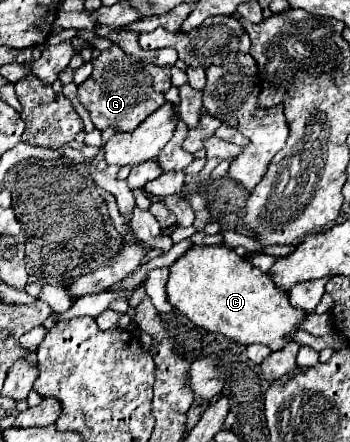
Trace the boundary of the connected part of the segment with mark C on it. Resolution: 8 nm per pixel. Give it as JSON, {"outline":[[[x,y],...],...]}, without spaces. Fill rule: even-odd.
{"outline":[[[192,245],[168,271],[168,303],[184,313],[196,327],[222,333],[242,345],[262,343],[270,347],[270,351],[280,351],[288,343],[284,335],[296,331],[306,315],[290,305],[288,295],[272,283],[268,273],[258,271],[258,267],[224,245]]]}

